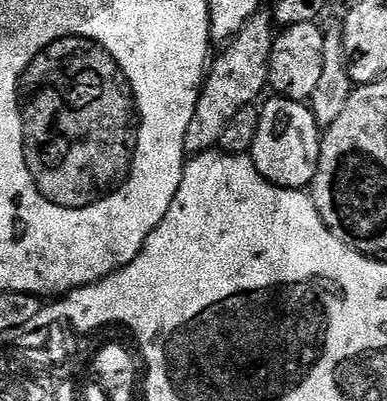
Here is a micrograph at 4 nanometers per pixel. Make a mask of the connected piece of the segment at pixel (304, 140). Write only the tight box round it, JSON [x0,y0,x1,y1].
[250,96,321,189]

